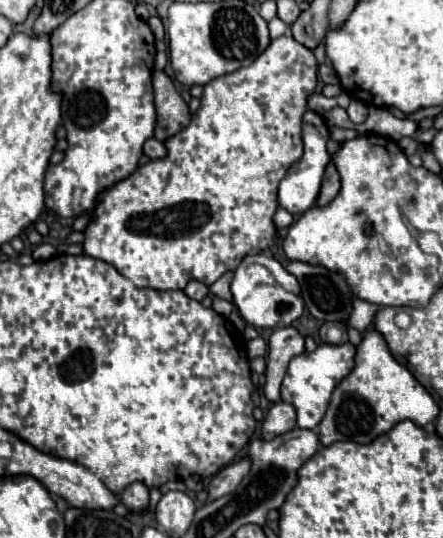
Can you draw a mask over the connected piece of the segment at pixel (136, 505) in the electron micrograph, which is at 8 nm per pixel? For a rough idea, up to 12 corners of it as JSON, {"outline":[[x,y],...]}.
{"outline":[[133,482],[121,502],[133,514],[149,508],[149,488]]}

